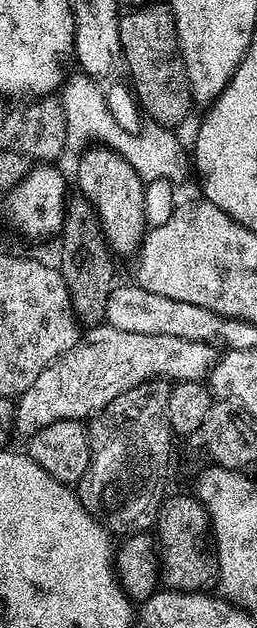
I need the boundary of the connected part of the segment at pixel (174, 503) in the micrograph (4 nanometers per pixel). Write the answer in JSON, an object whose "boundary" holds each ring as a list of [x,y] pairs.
{"boundary":[[[193,493],[172,494],[163,497],[156,523],[160,578],[165,589],[200,594],[216,582],[216,558],[208,549],[210,518]]]}

